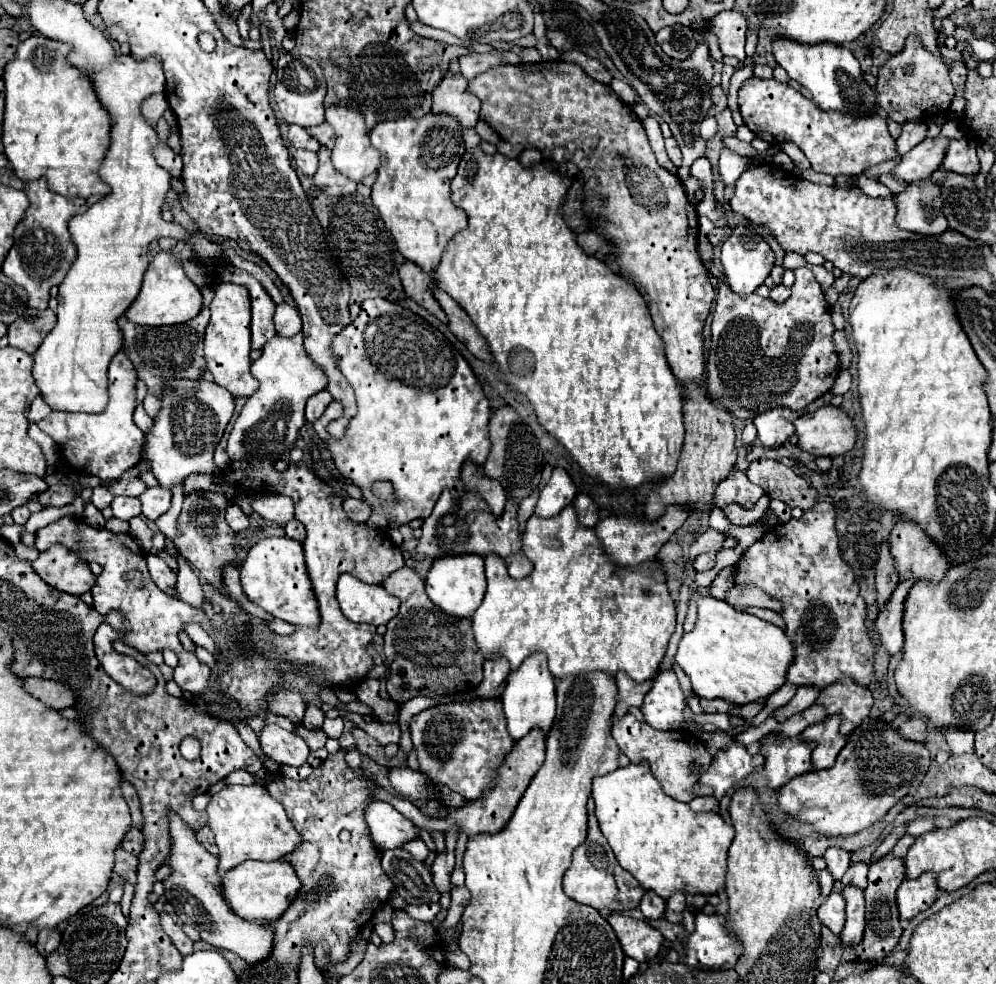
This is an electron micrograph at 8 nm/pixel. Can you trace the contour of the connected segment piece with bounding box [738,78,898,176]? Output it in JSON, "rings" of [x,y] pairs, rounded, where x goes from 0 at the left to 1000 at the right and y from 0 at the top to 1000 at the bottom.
{"rings":[[[751,79],[741,91],[741,110],[747,126],[773,148],[797,144],[805,150],[815,173],[833,179],[861,179],[869,169],[900,161],[898,140],[890,128],[890,116],[853,118],[837,112],[825,112],[819,104],[807,100],[801,91],[777,79]]]}

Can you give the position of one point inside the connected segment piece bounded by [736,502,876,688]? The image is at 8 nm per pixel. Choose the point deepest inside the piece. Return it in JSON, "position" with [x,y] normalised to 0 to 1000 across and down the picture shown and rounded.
{"position":[801,572]}

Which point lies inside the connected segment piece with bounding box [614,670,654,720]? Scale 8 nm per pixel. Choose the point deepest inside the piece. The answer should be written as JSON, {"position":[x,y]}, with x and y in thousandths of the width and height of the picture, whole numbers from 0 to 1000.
{"position":[633,704]}

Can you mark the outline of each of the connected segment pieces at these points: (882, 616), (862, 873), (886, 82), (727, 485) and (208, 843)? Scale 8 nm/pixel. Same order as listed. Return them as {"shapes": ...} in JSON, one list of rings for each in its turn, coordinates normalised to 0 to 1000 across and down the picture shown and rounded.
{"shapes":[[[[910,589],[902,591],[900,600],[892,608],[890,616],[884,620],[882,630],[880,630],[880,640],[884,644],[886,657],[892,661],[894,667],[898,667],[906,654],[908,654],[908,642],[906,642],[906,624],[908,624],[908,612],[910,606],[920,589]]],[[[859,876],[851,882],[851,886],[845,890],[845,900],[859,900],[863,904],[867,904],[871,900],[871,894],[869,894],[869,888],[871,888],[871,878],[867,876]]],[[[922,35],[910,39],[908,49],[890,61],[882,73],[880,102],[890,112],[892,120],[906,126],[912,122],[934,122],[944,114],[950,114],[958,100],[958,87],[952,77],[952,67],[944,57],[934,55],[924,43]]],[[[735,480],[731,486],[727,486],[719,500],[717,500],[717,512],[719,514],[731,514],[731,512],[743,512],[747,516],[755,516],[763,504],[767,504],[763,494],[757,494],[747,480]]],[[[207,837],[203,843],[199,843],[199,846],[197,846],[197,852],[199,852],[199,856],[203,856],[203,860],[205,860],[207,864],[213,864],[215,848],[213,848],[213,843],[211,843],[211,839],[209,839],[209,837]]]]}

